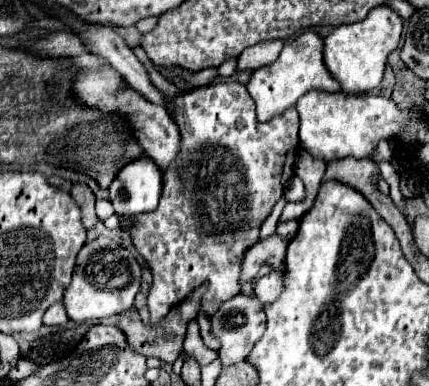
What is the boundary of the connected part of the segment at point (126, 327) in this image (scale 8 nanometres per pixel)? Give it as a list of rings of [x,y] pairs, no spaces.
[[[195,289],[189,299],[185,299],[181,305],[177,305],[177,307],[173,307],[173,309],[169,311],[167,323],[163,321],[161,325],[151,325],[151,327],[145,325],[145,323],[141,323],[137,311],[131,309],[131,311],[127,311],[127,313],[121,315],[119,327],[123,329],[123,333],[125,333],[125,337],[127,337],[127,343],[131,345],[133,351],[137,351],[137,353],[141,353],[141,355],[145,355],[145,357],[159,357],[161,361],[165,361],[165,363],[171,365],[171,363],[175,363],[175,359],[179,357],[179,353],[181,353],[181,349],[183,349],[183,337],[185,337],[187,321],[195,319],[201,297],[203,297],[203,295],[199,293],[199,289]]]

